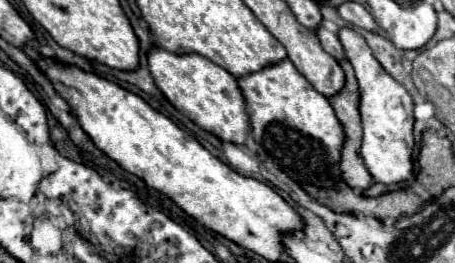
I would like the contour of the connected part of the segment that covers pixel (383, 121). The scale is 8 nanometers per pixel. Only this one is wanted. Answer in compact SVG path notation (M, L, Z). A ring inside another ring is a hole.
M344 27L340 29L338 37L344 45L348 61L352 63L356 71L356 79L360 85L360 115L362 115L362 129L364 129L362 159L376 183L394 185L394 183L408 181L414 173L414 165L412 165L414 103L412 103L412 97L396 79L392 79L384 71L384 67L376 61L368 43L358 31Z

